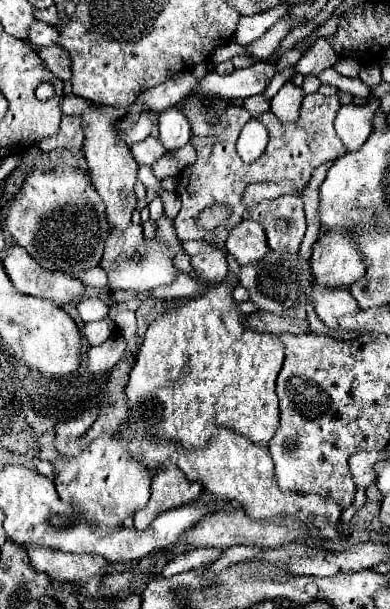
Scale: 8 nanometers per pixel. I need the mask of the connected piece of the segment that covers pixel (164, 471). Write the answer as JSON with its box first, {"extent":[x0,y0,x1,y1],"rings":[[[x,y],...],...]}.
{"extent":[135,464,203,530],"rings":[[[163,464],[153,476],[151,498],[147,506],[135,512],[135,528],[145,530],[157,514],[195,502],[201,490],[203,486],[199,482],[189,482],[175,464]]]}

